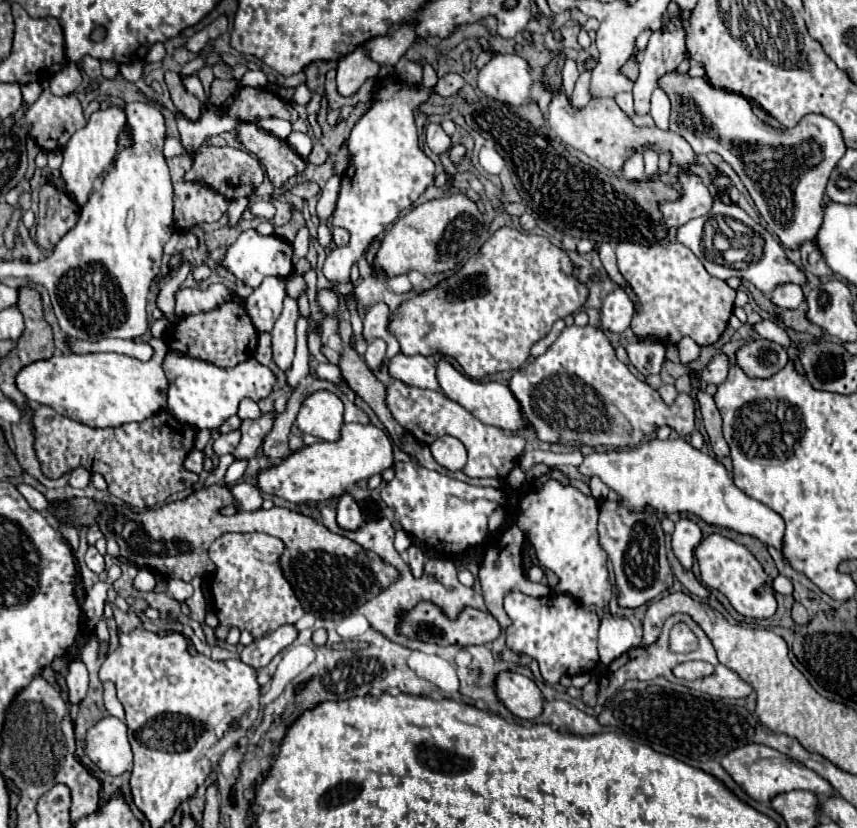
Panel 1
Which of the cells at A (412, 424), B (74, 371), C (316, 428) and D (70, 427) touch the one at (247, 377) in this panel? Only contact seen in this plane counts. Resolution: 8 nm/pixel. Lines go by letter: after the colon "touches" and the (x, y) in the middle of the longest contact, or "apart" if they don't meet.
A: apart
B: touches (166, 380)
C: apart
D: touches (181, 422)

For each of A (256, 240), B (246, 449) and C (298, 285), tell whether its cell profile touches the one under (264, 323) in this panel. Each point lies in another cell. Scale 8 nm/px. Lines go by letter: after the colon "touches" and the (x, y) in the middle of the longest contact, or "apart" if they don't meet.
A: touches (269, 276)
B: apart
C: touches (285, 287)

